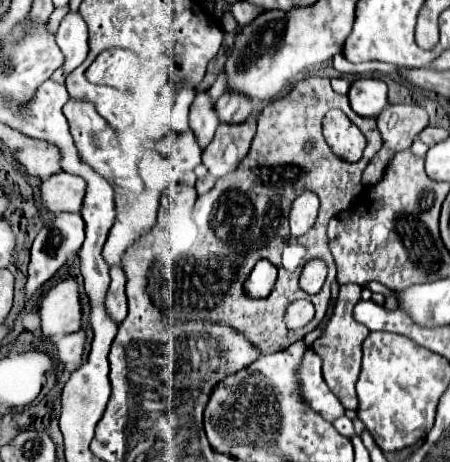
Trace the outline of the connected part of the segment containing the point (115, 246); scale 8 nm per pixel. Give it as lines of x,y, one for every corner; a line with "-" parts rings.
141,195
141,201
137,209
131,209
127,213
121,213
115,221
115,225
109,231
109,237
103,247
103,259
105,263
119,265
123,251
145,231
149,231
157,221
157,207
159,197
157,195

